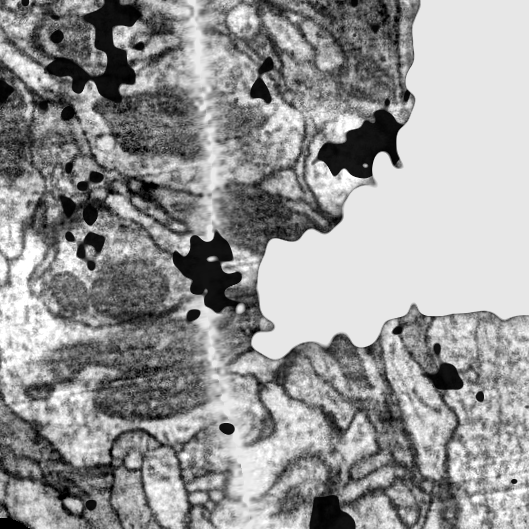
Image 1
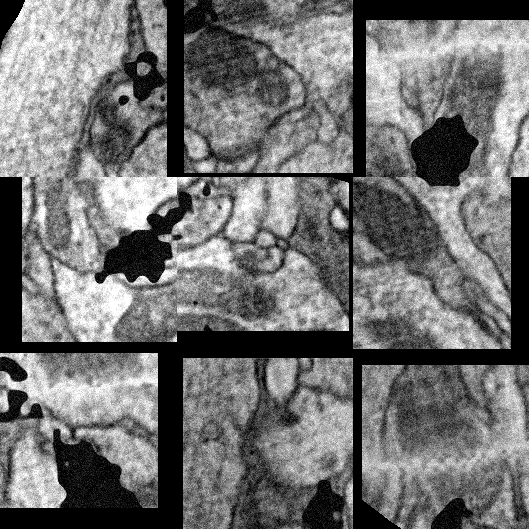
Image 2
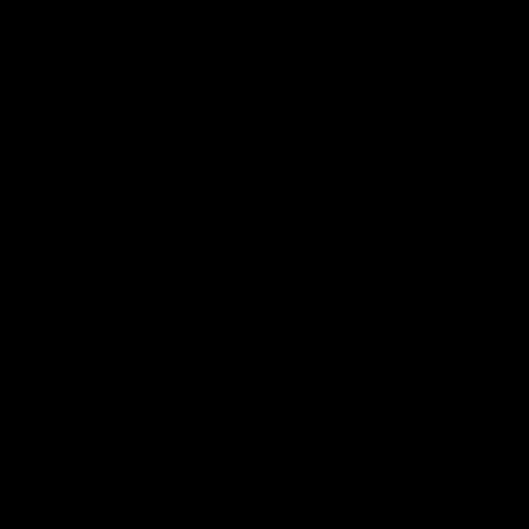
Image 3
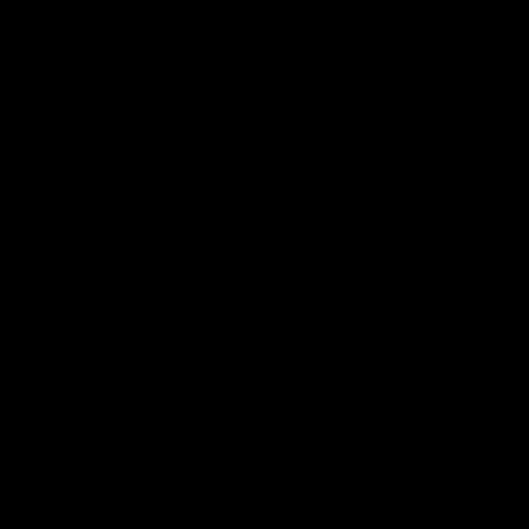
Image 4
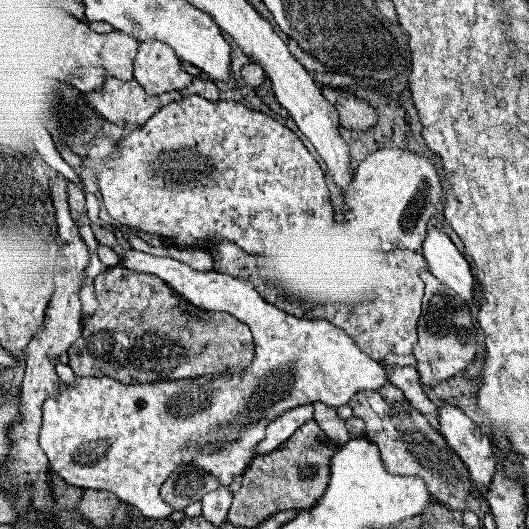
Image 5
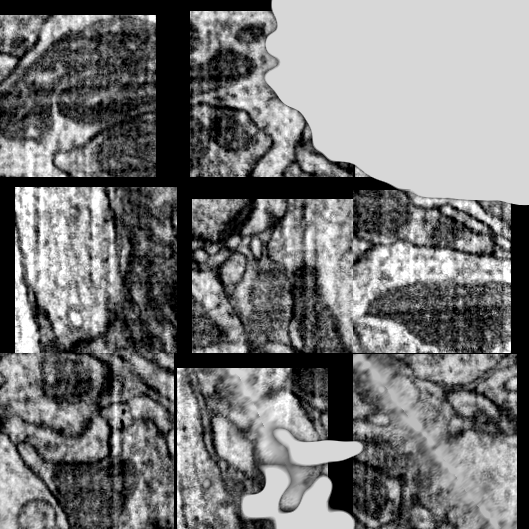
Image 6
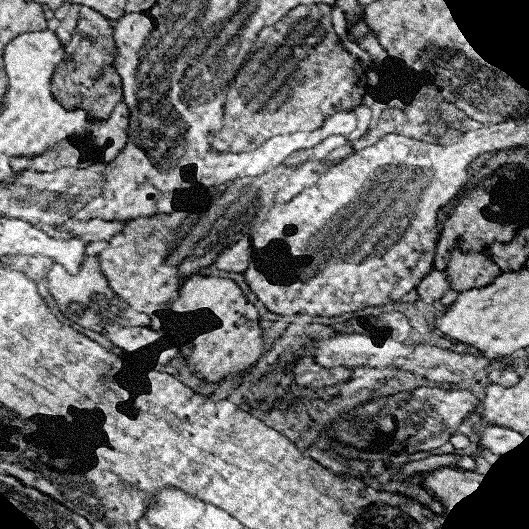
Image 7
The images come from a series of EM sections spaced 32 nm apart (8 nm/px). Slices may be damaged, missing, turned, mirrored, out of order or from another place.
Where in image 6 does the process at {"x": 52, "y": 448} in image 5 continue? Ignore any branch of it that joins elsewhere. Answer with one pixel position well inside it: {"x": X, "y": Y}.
{"x": 67, "y": 87}

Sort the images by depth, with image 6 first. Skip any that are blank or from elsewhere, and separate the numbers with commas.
6, 1, 7, 2, 5

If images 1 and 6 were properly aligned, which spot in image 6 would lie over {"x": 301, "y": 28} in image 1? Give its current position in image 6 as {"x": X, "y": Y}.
{"x": 363, "y": 409}

